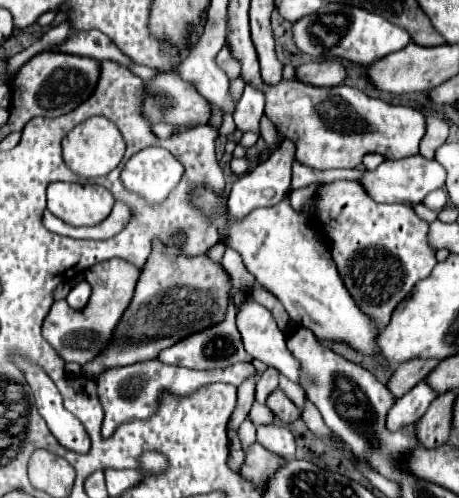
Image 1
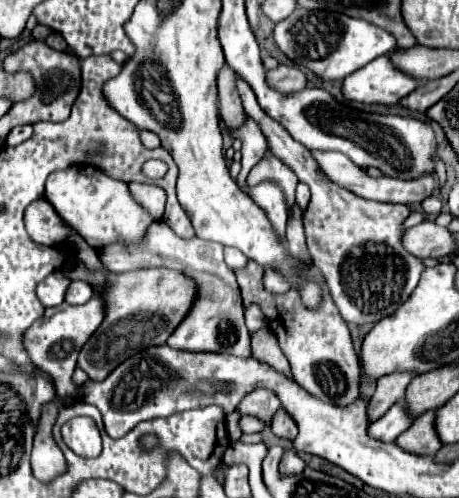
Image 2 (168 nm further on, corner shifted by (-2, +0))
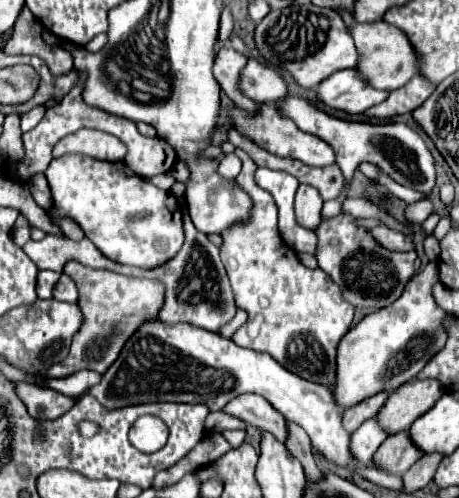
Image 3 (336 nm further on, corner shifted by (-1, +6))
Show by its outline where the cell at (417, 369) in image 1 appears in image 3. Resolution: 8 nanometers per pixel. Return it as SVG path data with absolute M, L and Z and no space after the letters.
M382 391L382 393L378 393L376 397L370 397L370 399L358 403L358 405L346 409L346 411L344 411L344 417L342 417L344 429L348 429L348 433L356 431L364 421L372 419L372 417L380 411L380 407L384 405L386 399L388 399L388 393Z

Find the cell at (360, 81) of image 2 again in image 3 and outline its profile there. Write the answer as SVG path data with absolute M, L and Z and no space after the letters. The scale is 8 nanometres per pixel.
M354 69L332 73L316 89L318 103L346 113L364 113L366 109L378 105L386 97L388 93L372 89L370 85L360 81Z

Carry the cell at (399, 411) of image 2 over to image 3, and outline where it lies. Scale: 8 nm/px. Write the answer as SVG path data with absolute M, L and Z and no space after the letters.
M376 419L364 421L350 437L352 457L358 457L360 463L368 463L386 437L388 433L376 423Z

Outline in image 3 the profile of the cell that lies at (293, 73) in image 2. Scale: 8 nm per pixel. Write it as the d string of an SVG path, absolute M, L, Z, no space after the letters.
M248 59L244 73L240 73L240 89L244 89L246 97L260 103L280 101L286 95L286 85L278 71L256 59Z

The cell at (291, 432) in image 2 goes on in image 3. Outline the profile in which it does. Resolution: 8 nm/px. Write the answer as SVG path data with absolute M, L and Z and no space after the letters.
M288 423L288 441L286 441L288 451L302 463L304 473L310 481L320 481L322 471L316 467L314 455L312 455L312 445L308 441L308 435L304 433L304 429L296 423Z

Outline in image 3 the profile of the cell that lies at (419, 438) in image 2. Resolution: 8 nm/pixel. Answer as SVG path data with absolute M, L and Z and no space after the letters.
M402 431L402 433L390 435L380 445L380 449L374 453L372 461L376 461L376 465L380 465L380 471L402 477L402 473L406 473L416 463L416 459L422 455L424 453L412 445L408 433Z

